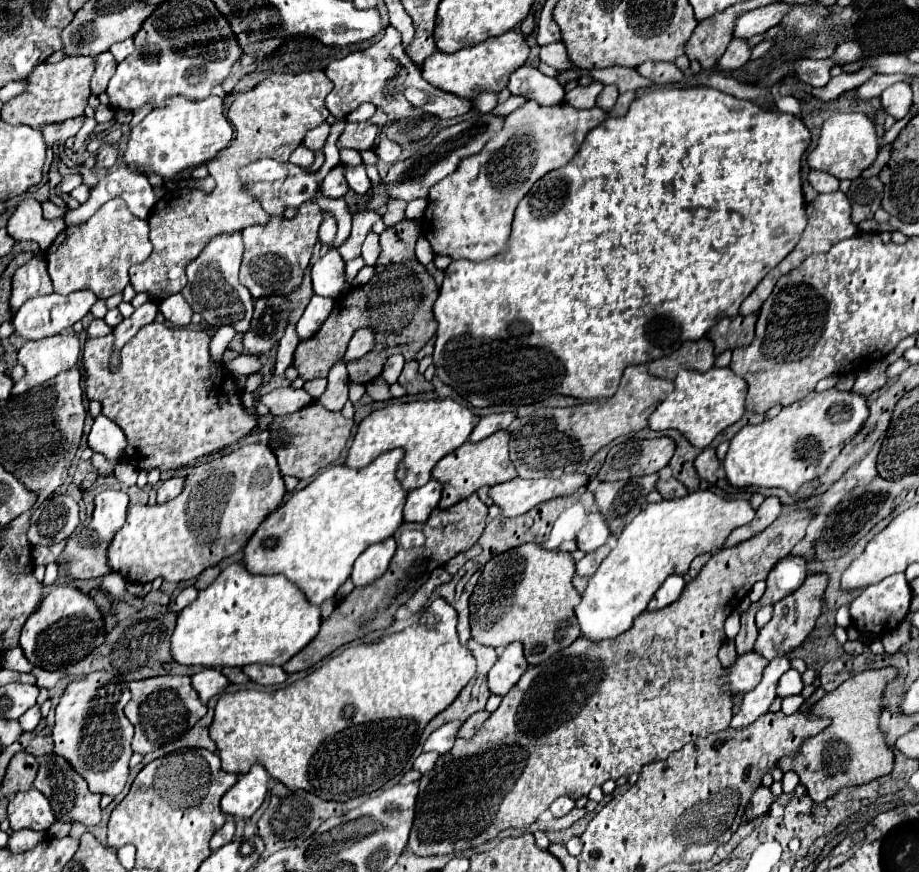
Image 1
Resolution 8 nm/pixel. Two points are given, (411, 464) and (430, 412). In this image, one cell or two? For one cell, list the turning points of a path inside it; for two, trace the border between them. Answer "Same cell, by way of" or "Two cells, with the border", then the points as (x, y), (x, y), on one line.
Same cell, by way of (423, 445), (424, 429)

